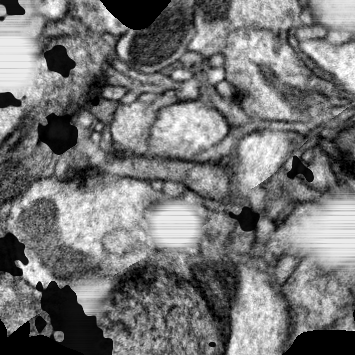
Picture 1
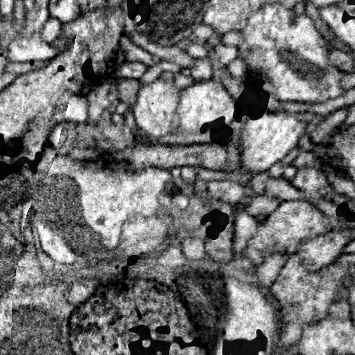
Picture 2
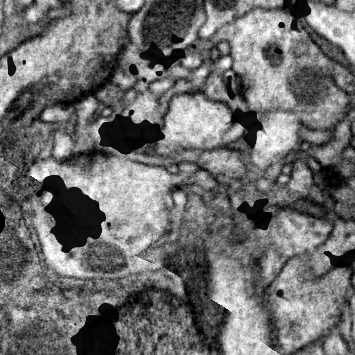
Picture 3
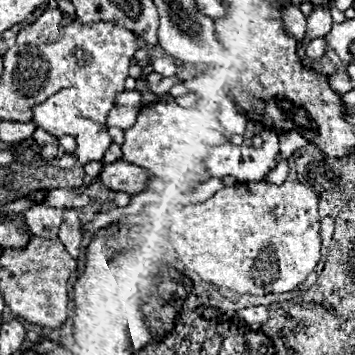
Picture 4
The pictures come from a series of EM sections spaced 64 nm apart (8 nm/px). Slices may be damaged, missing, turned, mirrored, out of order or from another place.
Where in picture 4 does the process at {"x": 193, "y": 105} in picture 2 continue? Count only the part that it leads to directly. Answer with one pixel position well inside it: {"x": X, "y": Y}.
{"x": 165, "y": 141}

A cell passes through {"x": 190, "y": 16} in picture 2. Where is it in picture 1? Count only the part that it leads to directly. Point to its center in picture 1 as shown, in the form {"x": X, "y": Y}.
{"x": 155, "y": 44}

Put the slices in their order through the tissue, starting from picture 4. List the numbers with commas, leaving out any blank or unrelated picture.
4, 3, 1, 2

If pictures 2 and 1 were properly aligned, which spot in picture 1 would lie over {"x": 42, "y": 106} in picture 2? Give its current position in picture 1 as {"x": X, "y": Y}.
{"x": 35, "y": 101}

